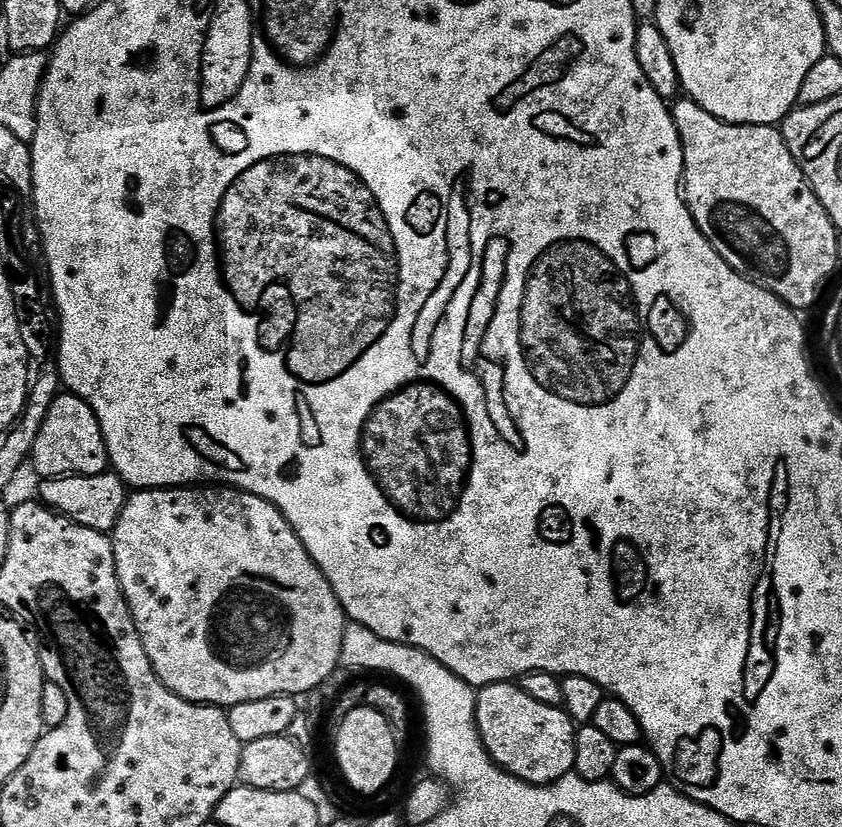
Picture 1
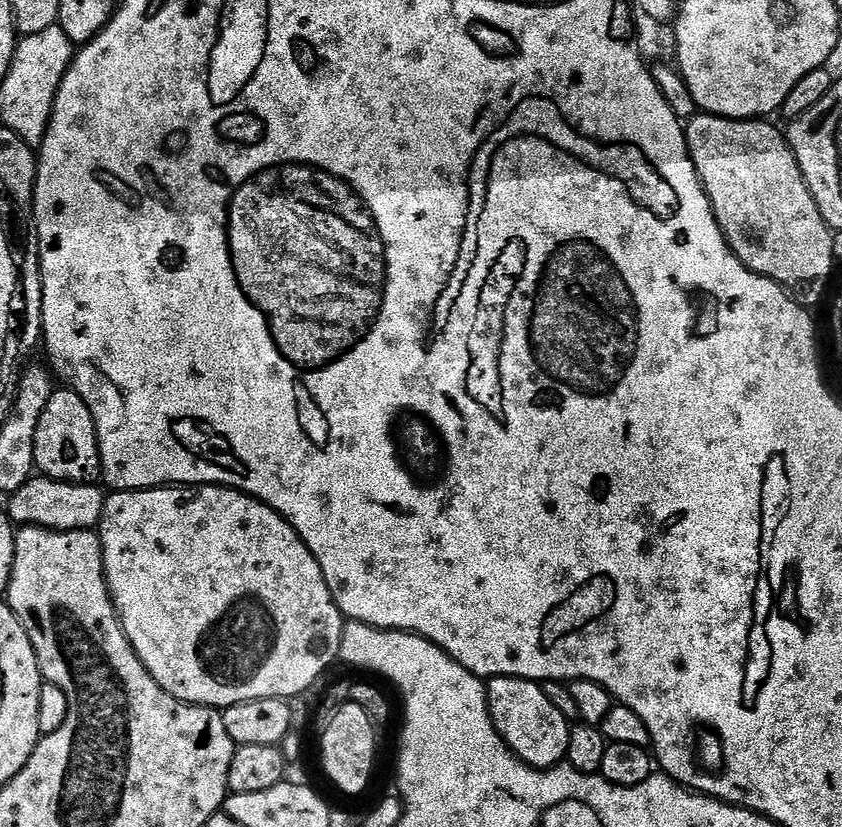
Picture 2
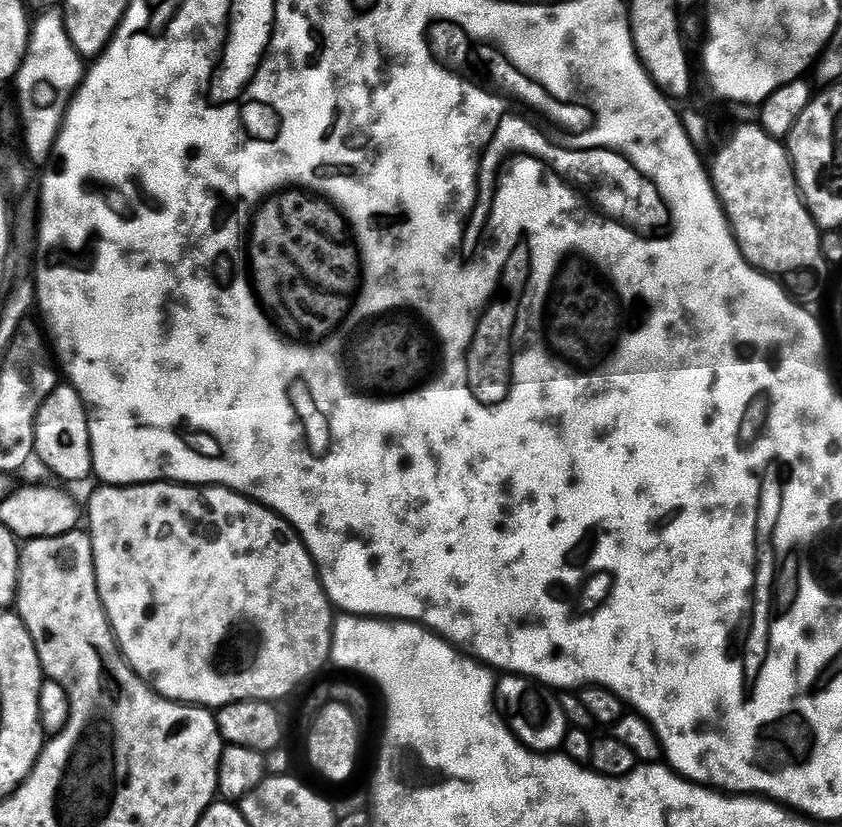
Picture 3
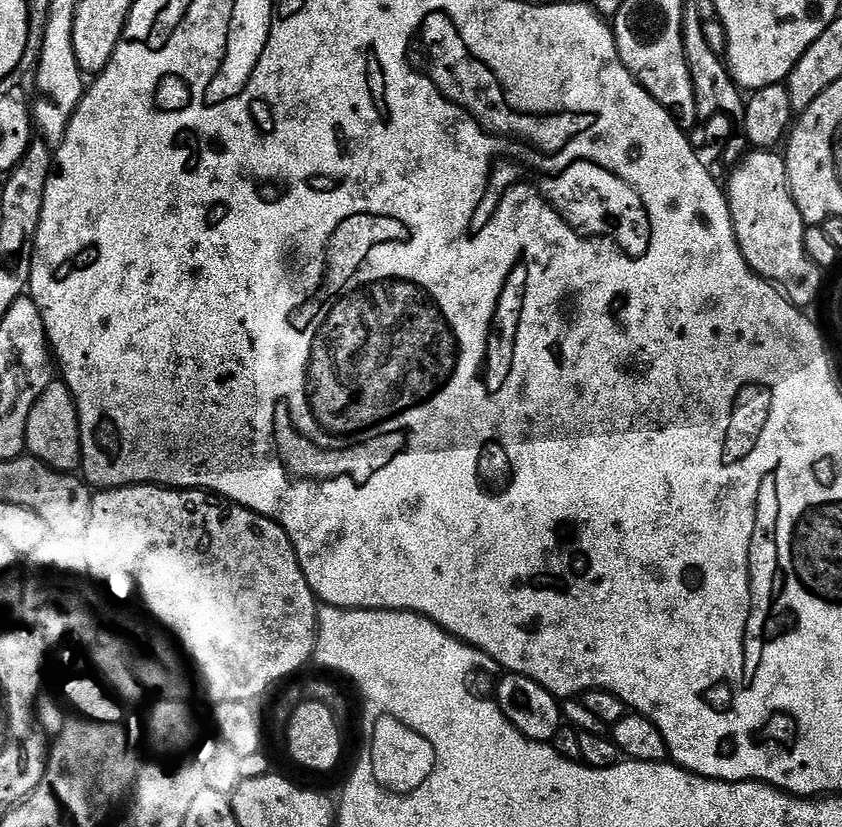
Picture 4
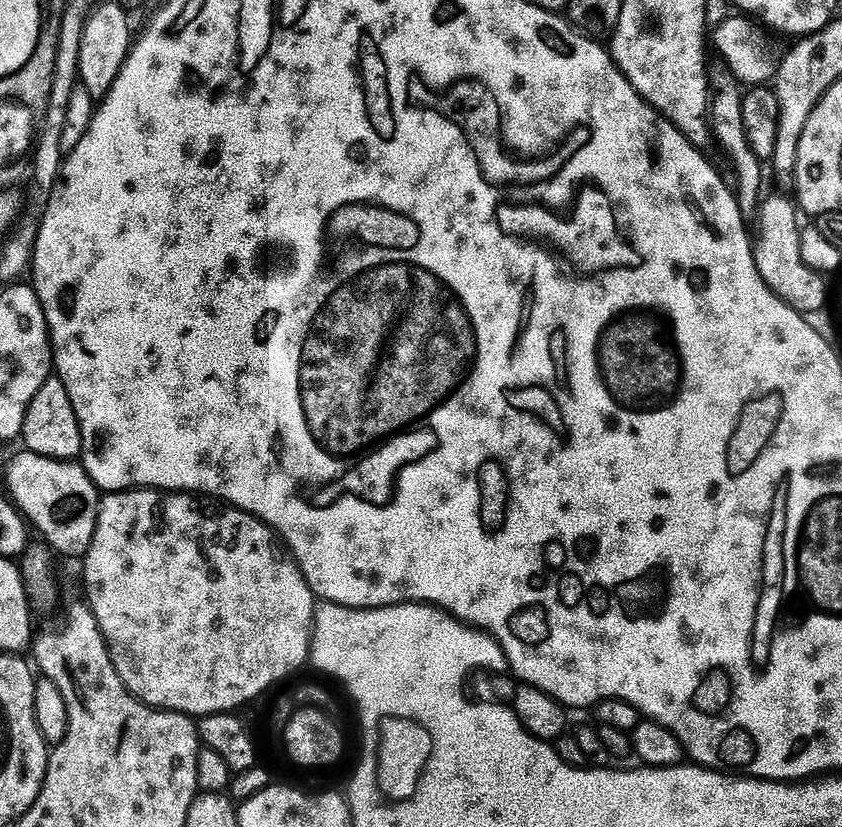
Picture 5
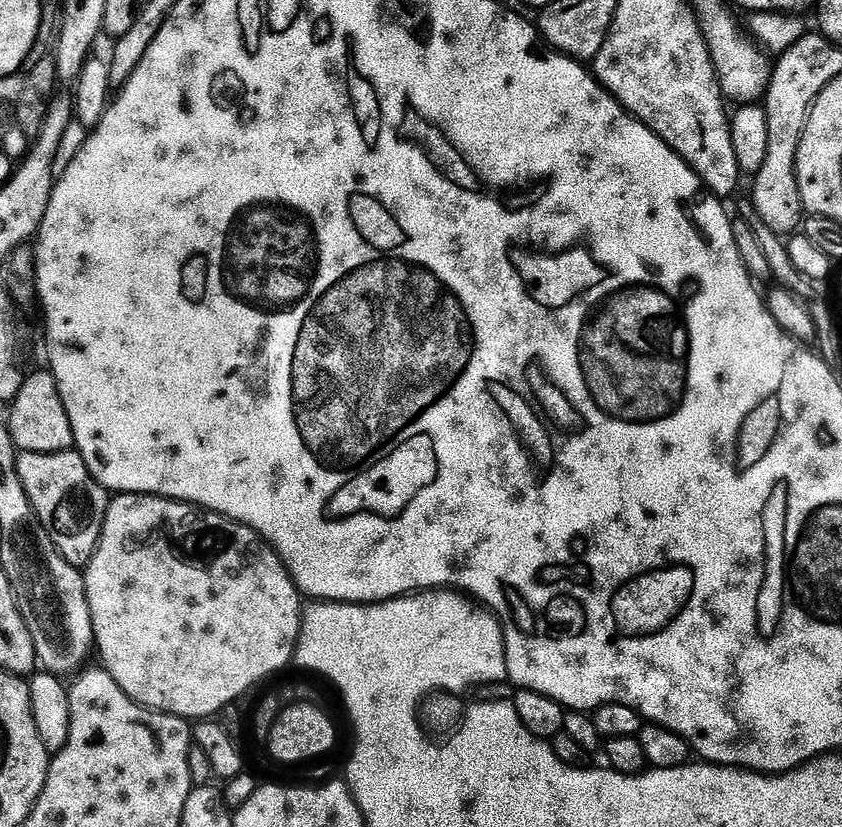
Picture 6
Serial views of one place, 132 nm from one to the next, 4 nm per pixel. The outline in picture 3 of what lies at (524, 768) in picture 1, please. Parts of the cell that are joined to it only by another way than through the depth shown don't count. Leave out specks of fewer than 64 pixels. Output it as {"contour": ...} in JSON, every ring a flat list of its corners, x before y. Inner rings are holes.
{"contour":[[511,674,501,675,495,681,494,687,498,711,508,723,508,729,516,735,520,743,525,744,534,752,545,754,552,754,563,749,564,739,570,725,562,710,560,700,557,697,552,697,555,695,551,691,545,690,535,680,530,680,526,676]]}

